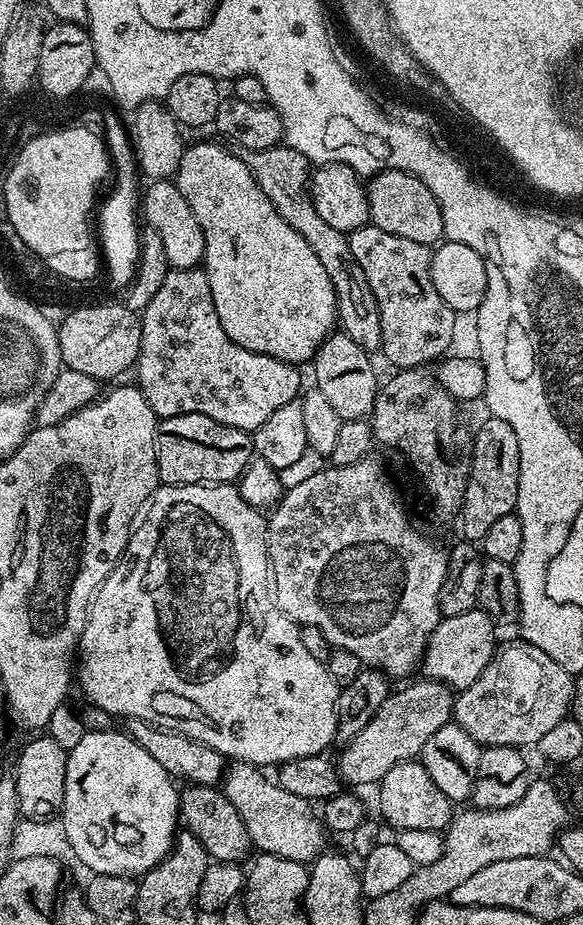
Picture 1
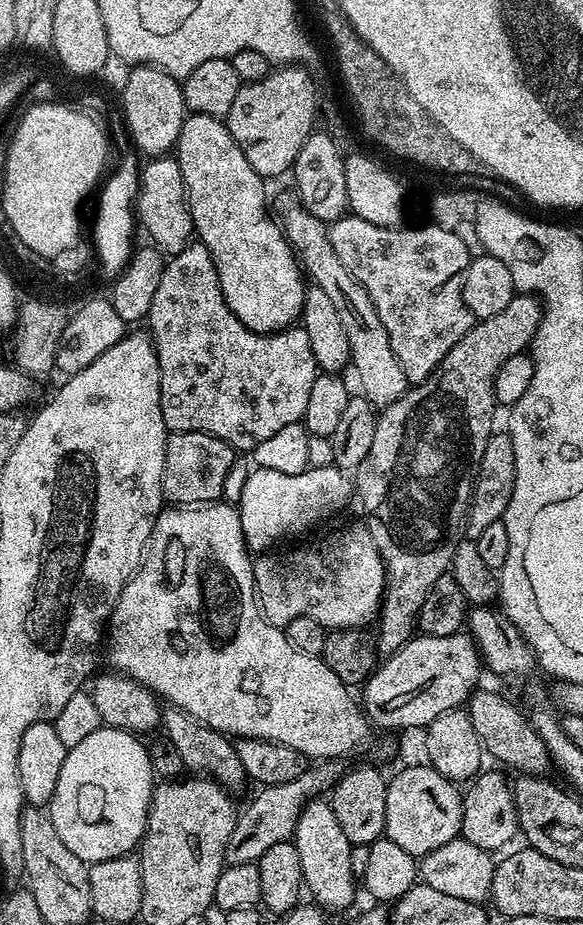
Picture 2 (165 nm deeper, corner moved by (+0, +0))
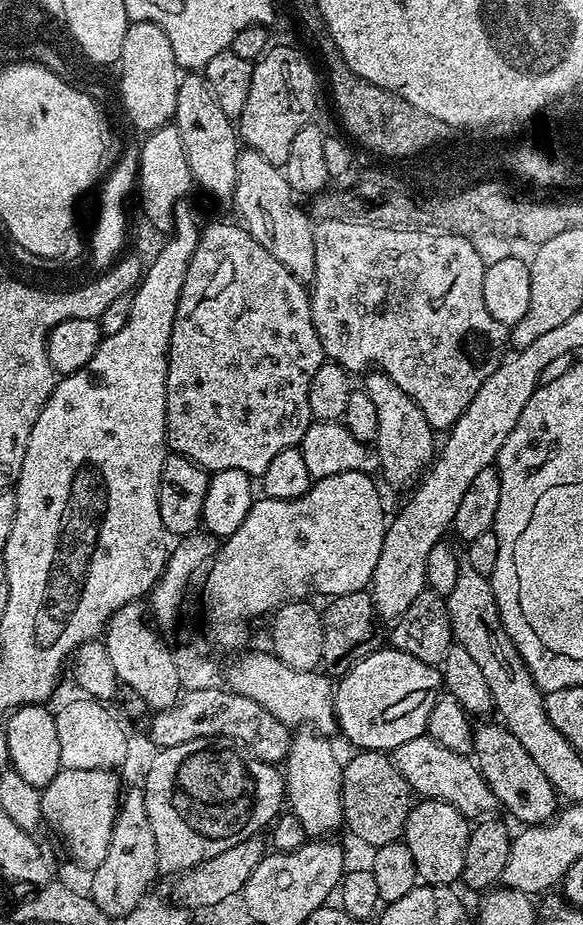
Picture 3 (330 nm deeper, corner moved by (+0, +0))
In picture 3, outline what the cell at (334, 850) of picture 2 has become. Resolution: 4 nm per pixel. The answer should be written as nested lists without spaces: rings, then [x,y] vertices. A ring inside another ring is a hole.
[[[300,730],[293,735],[288,759],[282,768],[286,804],[291,815],[302,822],[302,830],[310,838],[328,838],[331,832],[341,831],[344,822],[342,806],[342,760],[336,757],[331,739],[311,730]]]

